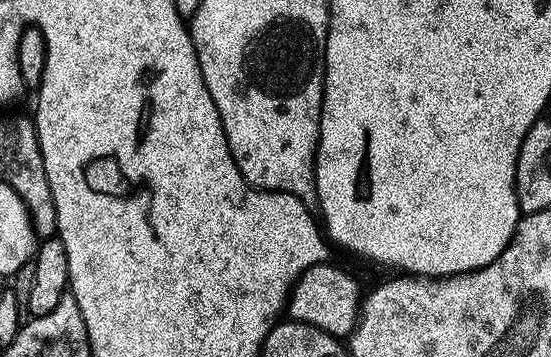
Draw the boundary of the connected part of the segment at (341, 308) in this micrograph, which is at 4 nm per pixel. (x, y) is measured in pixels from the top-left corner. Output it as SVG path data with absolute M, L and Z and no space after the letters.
M329 263L311 266L294 282L287 301L287 312L294 320L302 320L327 334L345 338L353 331L357 317L361 314L363 288L357 285L357 280L351 273Z

